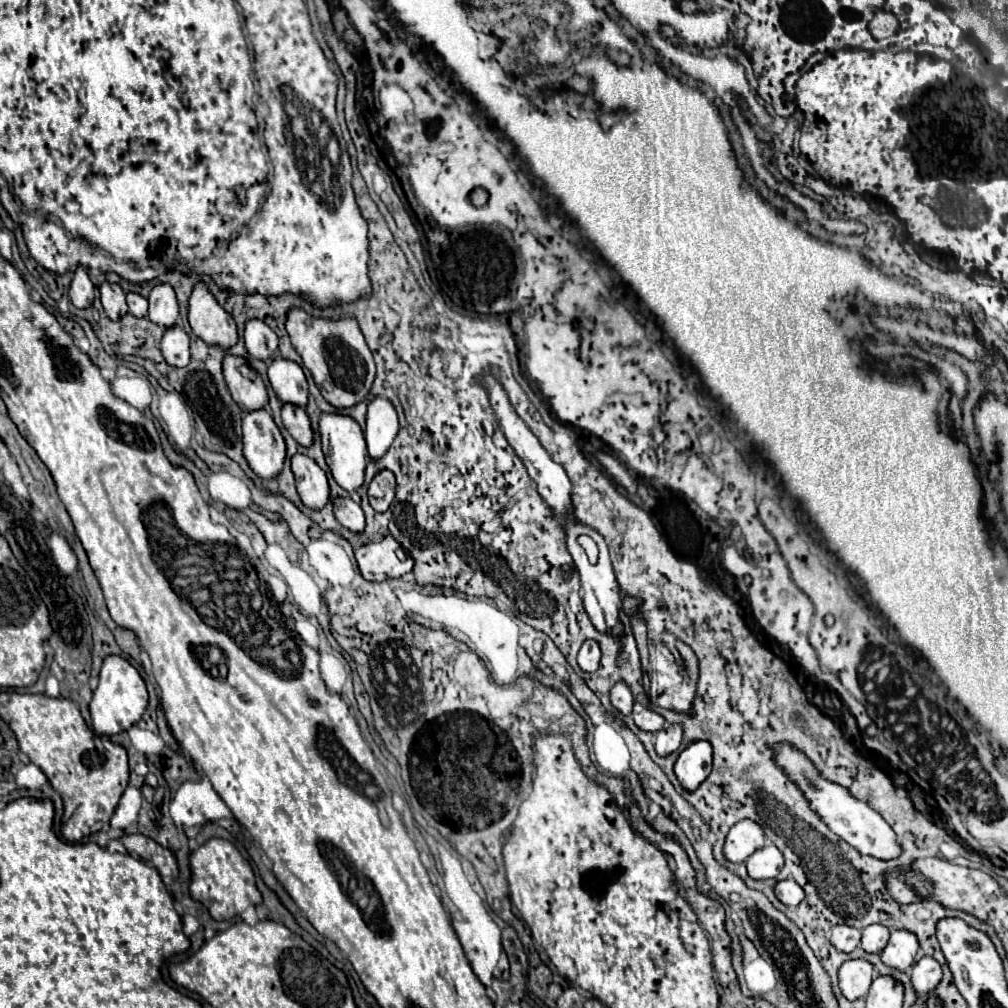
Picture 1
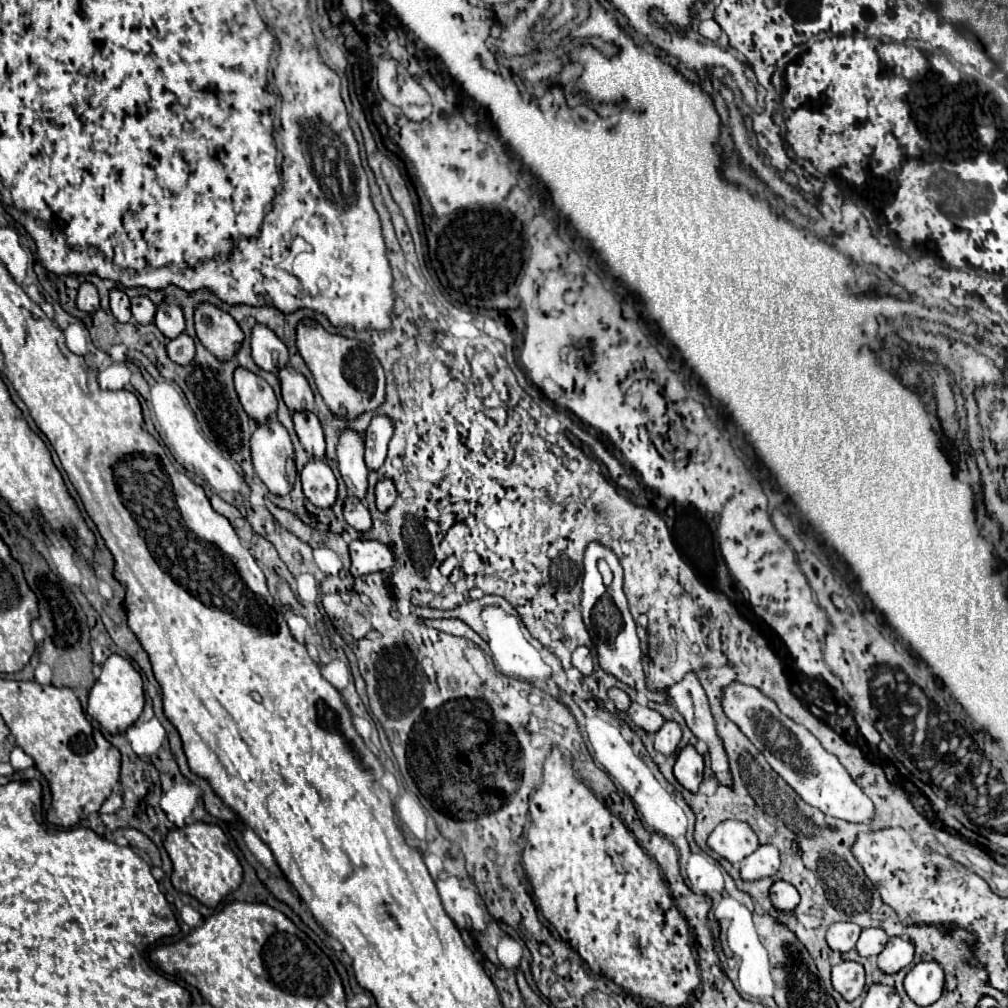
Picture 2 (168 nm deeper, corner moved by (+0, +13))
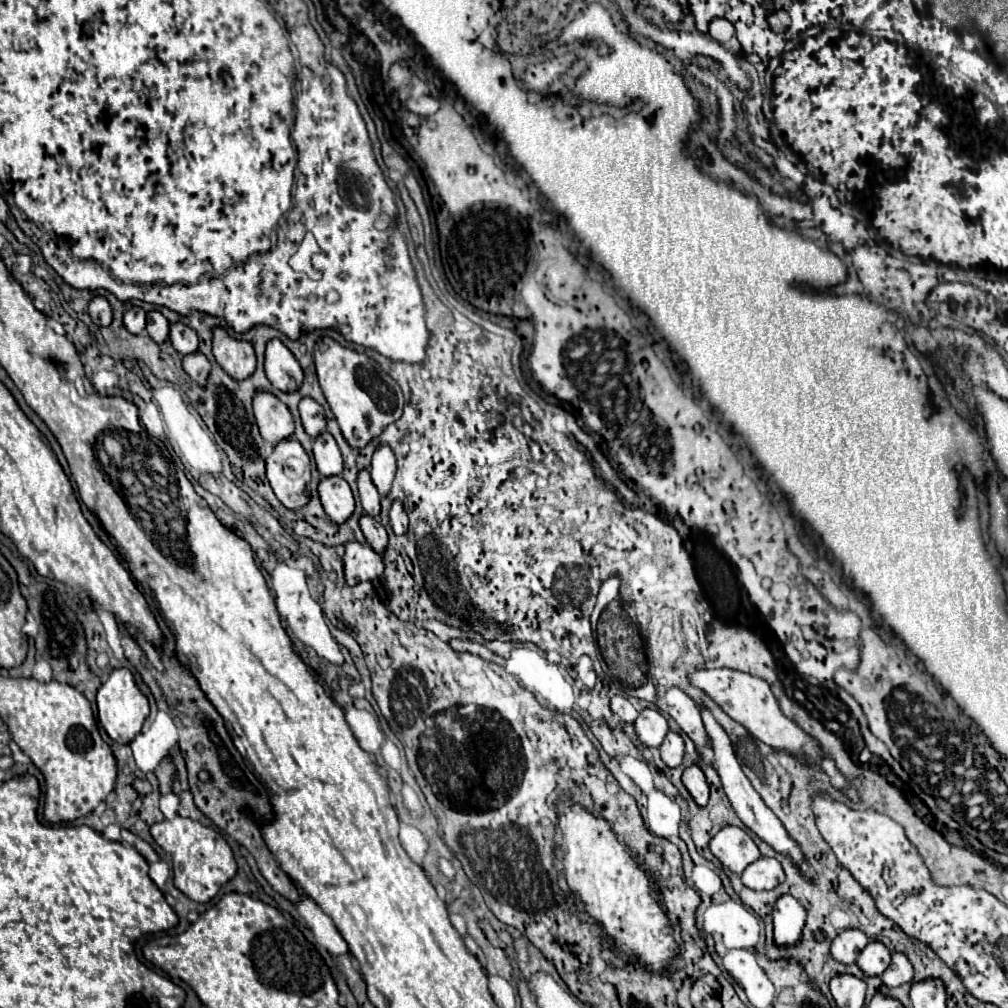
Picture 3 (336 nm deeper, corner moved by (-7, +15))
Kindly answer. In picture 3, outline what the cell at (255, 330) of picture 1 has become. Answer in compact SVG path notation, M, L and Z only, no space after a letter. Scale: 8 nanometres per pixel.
M280 339L268 343L264 367L270 383L284 393L298 391L304 381L302 367L298 365L296 357L292 357L292 353L286 349L286 345Z

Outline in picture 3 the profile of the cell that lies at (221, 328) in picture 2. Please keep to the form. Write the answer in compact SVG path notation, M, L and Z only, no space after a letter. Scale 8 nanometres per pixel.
M214 329L214 357L218 365L236 381L248 379L256 369L256 355L250 343L230 339L224 329Z

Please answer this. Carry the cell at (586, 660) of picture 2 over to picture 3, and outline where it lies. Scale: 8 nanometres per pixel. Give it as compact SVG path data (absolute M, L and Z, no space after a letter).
M586 655L580 657L576 671L578 671L578 679L580 679L588 689L592 689L592 687L596 685L596 673L594 673L594 667L592 667L590 657L586 657Z

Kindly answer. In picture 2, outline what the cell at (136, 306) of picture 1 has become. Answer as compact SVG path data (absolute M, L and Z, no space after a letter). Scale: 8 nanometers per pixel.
M139 295L139 297L131 299L131 313L137 323L151 323L153 315L155 315L155 305L149 297Z

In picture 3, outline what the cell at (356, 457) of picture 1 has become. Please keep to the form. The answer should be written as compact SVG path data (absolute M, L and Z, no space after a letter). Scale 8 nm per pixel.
M362 471L358 475L358 489L360 489L360 501L362 501L366 515L376 519L380 515L380 495L376 493L376 487L372 485L368 471Z

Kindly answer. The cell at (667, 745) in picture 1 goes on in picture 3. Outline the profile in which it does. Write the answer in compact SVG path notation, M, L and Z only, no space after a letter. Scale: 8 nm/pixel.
M670 731L664 739L664 743L660 745L660 755L662 761L666 763L666 767L678 767L682 763L684 757L684 741L678 733Z

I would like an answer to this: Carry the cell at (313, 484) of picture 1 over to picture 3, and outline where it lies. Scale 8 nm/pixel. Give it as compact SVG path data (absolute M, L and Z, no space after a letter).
M326 477L320 481L318 485L318 493L320 493L320 501L324 511L328 513L328 517L342 525L344 521L348 521L348 517L354 513L354 495L350 485L342 479L342 477Z

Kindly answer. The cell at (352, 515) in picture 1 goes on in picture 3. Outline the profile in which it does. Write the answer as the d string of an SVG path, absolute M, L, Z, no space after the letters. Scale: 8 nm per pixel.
M364 515L360 519L360 527L362 527L362 533L368 541L368 545L376 551L376 553L384 553L386 547L388 547L388 535L386 535L386 529L382 527L380 521Z

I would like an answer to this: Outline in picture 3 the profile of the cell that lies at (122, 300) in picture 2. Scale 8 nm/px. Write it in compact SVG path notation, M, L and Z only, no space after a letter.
M132 307L130 311L126 311L124 315L124 325L130 333L140 335L146 329L146 313L140 307Z

